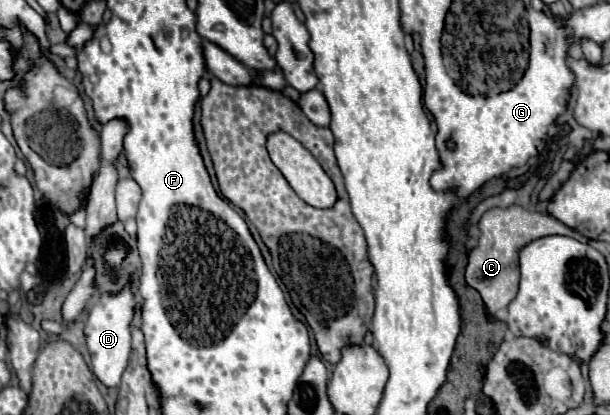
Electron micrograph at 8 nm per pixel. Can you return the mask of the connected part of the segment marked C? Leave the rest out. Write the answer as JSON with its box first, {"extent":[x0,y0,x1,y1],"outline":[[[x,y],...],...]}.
{"extent":[464,205,588,315],"outline":[[[512,205],[512,207],[494,207],[488,209],[482,219],[478,221],[478,229],[480,229],[480,237],[478,237],[478,245],[474,249],[470,249],[468,253],[468,265],[464,271],[464,279],[466,285],[476,289],[482,295],[482,301],[486,305],[486,311],[490,315],[494,315],[500,309],[506,309],[510,305],[510,301],[516,297],[518,293],[518,279],[520,279],[520,271],[518,271],[518,251],[540,237],[546,235],[566,235],[566,237],[574,237],[578,241],[588,241],[586,237],[578,235],[578,231],[566,227],[564,223],[560,223],[558,219],[554,219],[548,213],[538,213],[538,211],[528,211],[524,207]]]}

